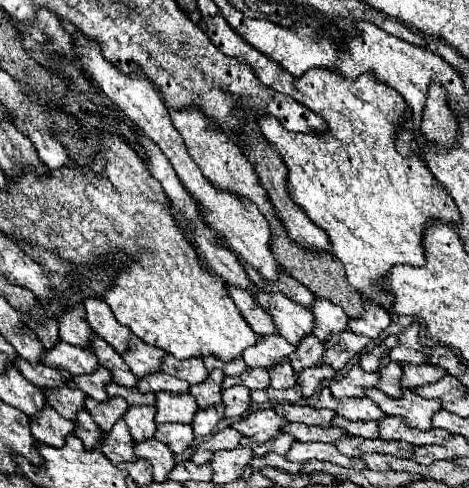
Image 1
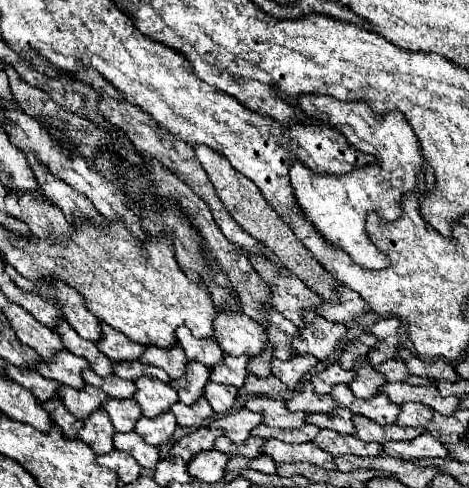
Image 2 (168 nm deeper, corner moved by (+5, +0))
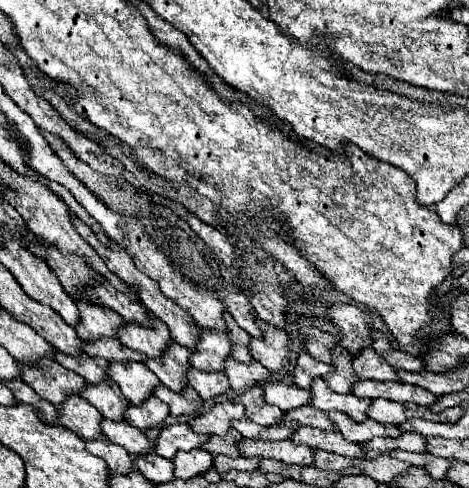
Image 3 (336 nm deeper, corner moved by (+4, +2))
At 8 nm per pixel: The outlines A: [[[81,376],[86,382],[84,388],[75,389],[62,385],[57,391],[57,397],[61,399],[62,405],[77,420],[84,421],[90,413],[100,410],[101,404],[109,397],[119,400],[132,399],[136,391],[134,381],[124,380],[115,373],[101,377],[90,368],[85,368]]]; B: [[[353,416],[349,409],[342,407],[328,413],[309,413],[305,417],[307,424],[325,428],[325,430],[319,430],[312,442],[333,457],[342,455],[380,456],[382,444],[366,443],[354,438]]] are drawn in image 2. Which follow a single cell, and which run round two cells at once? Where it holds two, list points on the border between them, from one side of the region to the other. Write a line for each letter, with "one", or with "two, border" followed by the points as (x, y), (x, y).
A: two, border (86, 383), (96, 385), (109, 396)
B: two, border (325, 429), (339, 433), (352, 434)

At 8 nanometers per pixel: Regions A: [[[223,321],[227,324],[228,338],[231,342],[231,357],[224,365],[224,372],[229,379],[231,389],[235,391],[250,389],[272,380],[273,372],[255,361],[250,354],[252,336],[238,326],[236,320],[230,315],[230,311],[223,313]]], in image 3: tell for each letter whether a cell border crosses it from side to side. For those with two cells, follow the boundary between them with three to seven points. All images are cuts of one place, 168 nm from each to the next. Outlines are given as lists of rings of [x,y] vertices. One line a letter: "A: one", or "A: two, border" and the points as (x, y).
A: two, border (230, 357), (241, 363), (255, 361)

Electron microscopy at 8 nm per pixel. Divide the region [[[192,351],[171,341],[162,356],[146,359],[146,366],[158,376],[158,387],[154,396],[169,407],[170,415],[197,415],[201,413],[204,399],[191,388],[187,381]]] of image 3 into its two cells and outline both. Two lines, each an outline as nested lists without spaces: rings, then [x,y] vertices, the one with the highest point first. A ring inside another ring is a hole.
[[[171,341],[162,356],[146,359],[146,366],[158,376],[159,383],[172,392],[182,392],[189,385],[188,371],[193,367],[190,364],[192,351],[183,348],[176,341]]]
[[[158,385],[154,390],[154,396],[157,396],[162,400],[163,404],[167,404],[169,407],[170,415],[182,416],[182,415],[197,415],[201,413],[204,406],[204,399],[191,388],[190,385],[187,388],[182,389],[182,392],[172,392],[169,388]]]

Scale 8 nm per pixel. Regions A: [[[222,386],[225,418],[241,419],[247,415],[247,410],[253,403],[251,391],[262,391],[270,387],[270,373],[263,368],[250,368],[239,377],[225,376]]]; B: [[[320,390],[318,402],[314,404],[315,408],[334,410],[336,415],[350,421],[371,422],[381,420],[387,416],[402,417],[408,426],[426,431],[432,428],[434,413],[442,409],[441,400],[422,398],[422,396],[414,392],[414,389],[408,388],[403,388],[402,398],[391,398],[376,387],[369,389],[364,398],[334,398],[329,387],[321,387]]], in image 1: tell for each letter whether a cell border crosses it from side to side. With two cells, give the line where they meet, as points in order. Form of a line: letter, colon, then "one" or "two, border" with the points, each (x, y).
A: two, border (223, 389), (241, 384), (246, 385), (251, 390)
B: two, border (365, 397), (369, 397), (387, 415)

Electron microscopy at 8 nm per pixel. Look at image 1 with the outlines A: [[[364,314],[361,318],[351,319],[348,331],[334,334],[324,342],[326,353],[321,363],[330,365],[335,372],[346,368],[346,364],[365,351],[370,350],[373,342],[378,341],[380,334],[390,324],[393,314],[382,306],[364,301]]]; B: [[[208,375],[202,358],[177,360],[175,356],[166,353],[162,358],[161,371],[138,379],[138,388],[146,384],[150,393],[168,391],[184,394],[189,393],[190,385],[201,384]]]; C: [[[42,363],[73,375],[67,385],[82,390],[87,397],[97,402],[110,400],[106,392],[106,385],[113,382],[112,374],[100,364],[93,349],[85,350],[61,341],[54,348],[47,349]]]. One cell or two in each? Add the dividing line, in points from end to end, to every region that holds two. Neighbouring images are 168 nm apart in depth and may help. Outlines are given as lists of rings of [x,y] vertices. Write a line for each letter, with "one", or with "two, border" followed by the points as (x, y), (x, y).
A: two, border (349, 329), (361, 335), (366, 335), (372, 343)
B: two, border (161, 371), (163, 370), (183, 379), (189, 385)
C: two, border (100, 364), (91, 373), (73, 376)

